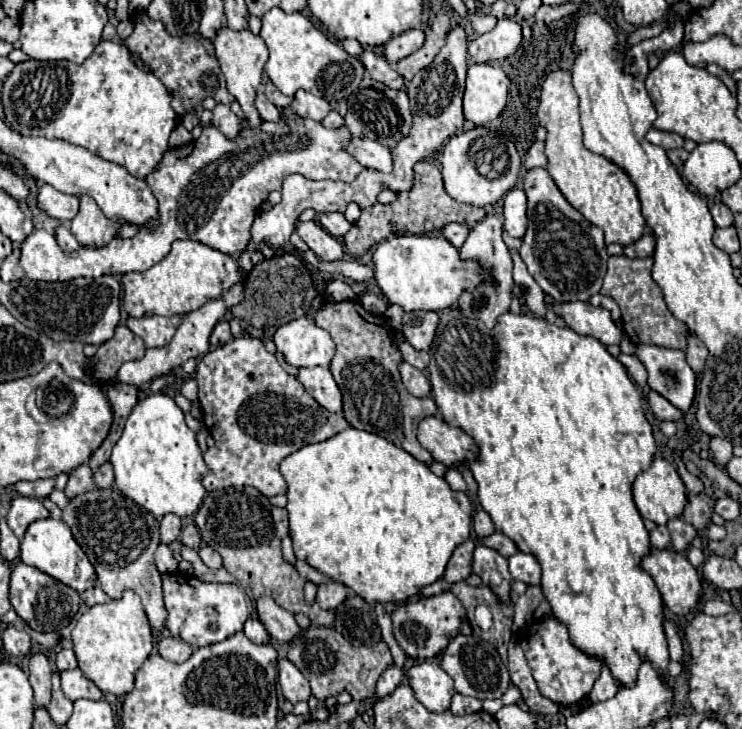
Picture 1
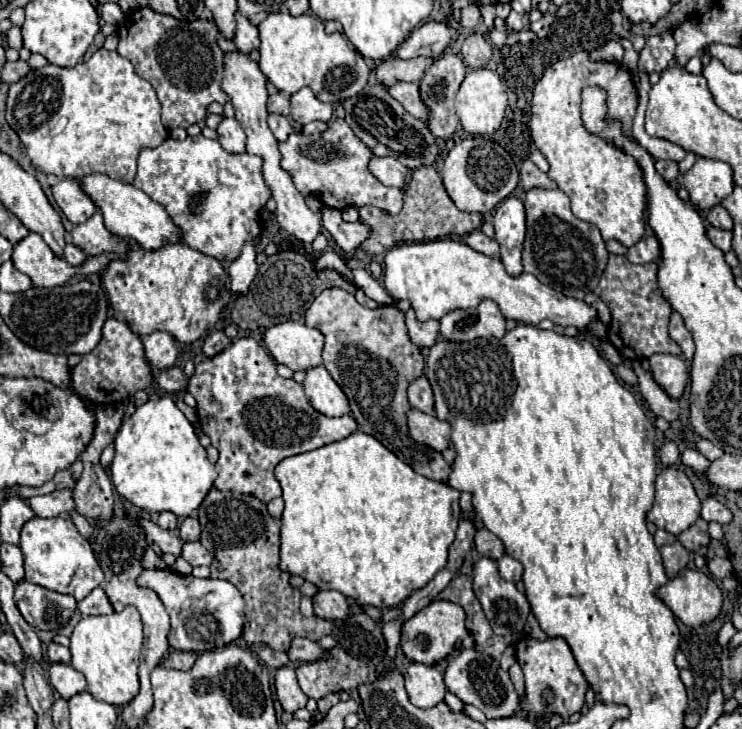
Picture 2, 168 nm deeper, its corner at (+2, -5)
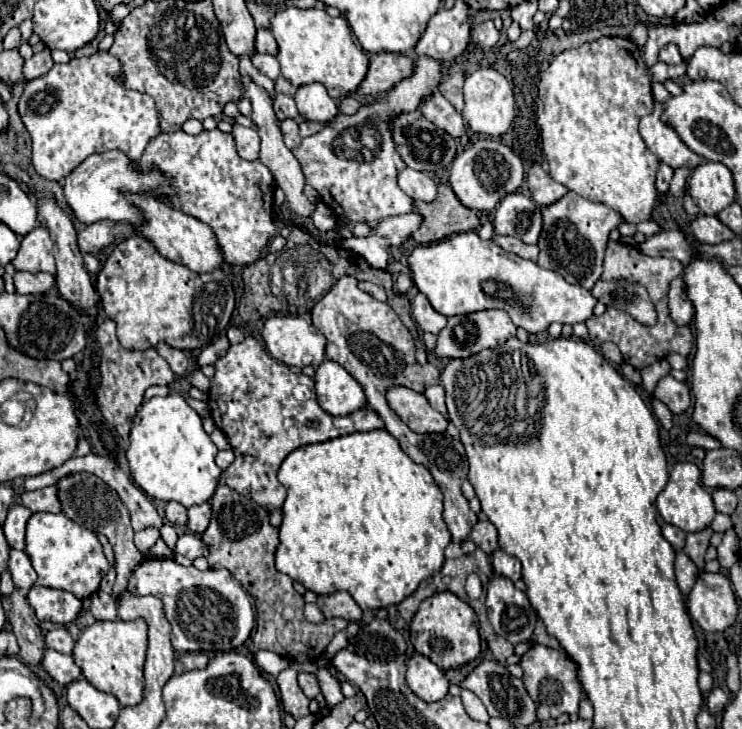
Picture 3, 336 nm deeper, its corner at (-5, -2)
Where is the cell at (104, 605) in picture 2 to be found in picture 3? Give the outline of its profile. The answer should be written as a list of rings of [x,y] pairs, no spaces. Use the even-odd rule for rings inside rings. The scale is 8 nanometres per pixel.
[[[97,591],[95,595],[91,595],[91,609],[89,613],[97,619],[97,621],[113,621],[117,619],[117,605],[113,601],[111,595]]]

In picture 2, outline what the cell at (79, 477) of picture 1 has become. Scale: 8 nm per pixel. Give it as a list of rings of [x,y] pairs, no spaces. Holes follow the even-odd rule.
[[[72,488],[54,490],[52,494],[46,496],[34,496],[28,500],[28,504],[38,518],[54,518],[60,516],[62,512],[72,512],[76,506],[72,502]]]

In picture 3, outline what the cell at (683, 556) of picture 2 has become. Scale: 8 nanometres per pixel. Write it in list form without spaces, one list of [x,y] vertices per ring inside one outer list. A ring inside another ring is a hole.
[[[679,551],[677,559],[675,559],[675,575],[677,575],[677,585],[679,585],[681,593],[683,593],[683,597],[687,597],[691,587],[695,585],[699,569],[695,567],[695,563],[683,551]]]

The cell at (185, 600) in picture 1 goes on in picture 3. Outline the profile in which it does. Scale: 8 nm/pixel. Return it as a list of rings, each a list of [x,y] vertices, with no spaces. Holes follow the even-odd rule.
[[[145,559],[129,579],[131,595],[153,595],[163,601],[165,619],[171,623],[175,651],[233,651],[241,647],[255,625],[255,613],[247,591],[227,569],[199,571],[183,567],[173,559]]]

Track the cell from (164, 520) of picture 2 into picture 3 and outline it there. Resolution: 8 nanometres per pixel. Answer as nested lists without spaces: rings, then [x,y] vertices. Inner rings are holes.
[[[169,501],[167,503],[165,517],[173,525],[187,525],[187,509],[181,503],[177,503],[177,501]]]

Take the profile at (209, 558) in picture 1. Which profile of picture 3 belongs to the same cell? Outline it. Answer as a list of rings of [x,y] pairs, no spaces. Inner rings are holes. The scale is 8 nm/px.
[[[183,533],[177,539],[177,543],[175,543],[175,553],[181,553],[181,555],[185,555],[185,557],[189,557],[193,561],[197,557],[207,557],[209,549],[201,541],[199,535],[195,535],[195,533]]]

